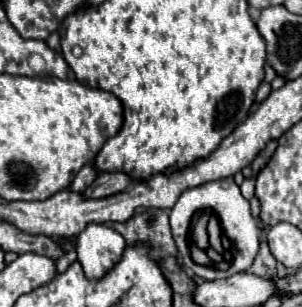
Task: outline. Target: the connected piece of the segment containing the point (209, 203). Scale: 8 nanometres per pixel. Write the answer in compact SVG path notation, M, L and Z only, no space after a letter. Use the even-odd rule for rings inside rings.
M232 178L212 180L212 182L206 182L206 184L184 190L182 196L178 198L178 202L174 204L172 212L170 212L170 226L172 226L172 234L174 234L174 242L178 246L178 252L182 254L184 268L188 272L192 272L194 276L204 278L204 280L218 280L218 278L226 278L226 276L232 276L232 274L238 274L238 272L246 272L252 266L252 262L258 254L258 246L260 246L258 224L254 222L254 218L250 214L248 200L240 194L240 188L236 186L236 182ZM206 208L212 208L212 212L218 216L222 232L228 236L228 240L232 244L232 248L230 248L232 262L226 264L226 266L200 266L190 256L190 226L194 224L196 214L206 210Z

